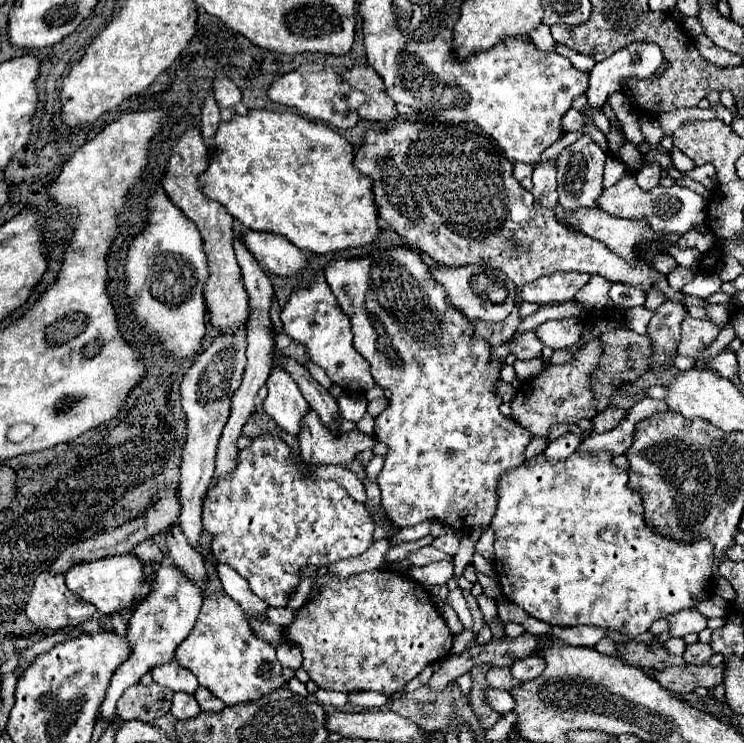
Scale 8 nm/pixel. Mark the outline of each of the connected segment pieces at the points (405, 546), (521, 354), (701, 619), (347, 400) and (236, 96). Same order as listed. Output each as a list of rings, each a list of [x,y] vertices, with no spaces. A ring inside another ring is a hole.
[[[429,534],[418,541],[404,542],[391,547],[386,554],[386,561],[389,563],[396,562],[397,565],[408,568],[409,566],[413,565],[408,559],[408,554],[415,552],[422,547],[432,545],[433,541],[434,537]]]
[[[534,331],[518,335],[512,341],[512,353],[516,355],[516,359],[534,359],[534,357],[540,357],[542,349],[544,349],[544,345],[542,345],[542,341],[538,341]]]
[[[686,609],[676,613],[668,621],[670,621],[670,635],[684,637],[688,633],[700,633],[702,629],[706,629],[708,619],[698,609]]]
[[[340,395],[338,397],[338,405],[340,405],[340,415],[346,419],[346,421],[360,421],[366,413],[366,397],[364,395],[356,395],[356,397],[350,397],[350,395]]]
[[[216,75],[214,79],[214,97],[220,107],[236,109],[240,101],[240,89],[226,77],[226,75]]]

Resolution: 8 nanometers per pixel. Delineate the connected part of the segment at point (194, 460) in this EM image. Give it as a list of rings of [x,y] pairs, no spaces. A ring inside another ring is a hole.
[[[238,331],[234,335],[218,335],[214,343],[202,351],[188,373],[184,375],[184,381],[180,385],[182,393],[182,407],[188,415],[188,439],[184,445],[182,453],[182,475],[180,475],[180,503],[182,503],[182,513],[178,517],[178,525],[182,533],[186,535],[186,541],[204,557],[210,553],[206,547],[200,545],[200,535],[202,535],[202,523],[200,523],[200,513],[202,513],[202,501],[206,497],[208,485],[214,477],[214,459],[216,459],[216,449],[218,449],[218,437],[222,435],[222,429],[228,421],[230,413],[230,399],[234,391],[238,389],[246,365],[246,333]]]

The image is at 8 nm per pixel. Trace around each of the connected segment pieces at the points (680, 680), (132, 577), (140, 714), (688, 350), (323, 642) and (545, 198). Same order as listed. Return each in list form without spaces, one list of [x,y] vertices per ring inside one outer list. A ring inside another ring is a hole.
[[[724,663],[718,667],[712,665],[684,665],[684,667],[668,667],[664,671],[656,671],[654,679],[662,683],[662,687],[670,689],[676,695],[690,693],[694,687],[706,687],[714,689],[716,685],[722,685],[724,677]]]
[[[132,553],[104,557],[92,563],[80,563],[80,565],[74,565],[70,571],[66,571],[68,589],[80,599],[96,605],[102,615],[112,615],[116,611],[132,609],[136,603],[140,603],[150,595],[154,579],[156,575],[154,573],[148,575],[144,571],[144,563]]]
[[[132,685],[118,701],[118,717],[122,721],[144,721],[152,723],[154,719],[166,715],[172,705],[174,691],[162,685]]]
[[[686,317],[682,321],[682,339],[678,345],[678,353],[684,357],[698,357],[720,333],[720,327],[710,319],[692,319]]]
[[[392,569],[366,571],[344,581],[338,581],[330,575],[320,575],[314,583],[320,587],[320,597],[310,599],[304,607],[300,607],[294,623],[286,627],[284,633],[288,641],[302,649],[302,667],[320,689],[344,693],[378,691],[392,695],[400,691],[408,681],[412,681],[418,673],[422,673],[426,665],[448,657],[454,635],[434,607],[430,593],[420,583],[402,577]]]
[[[536,163],[532,173],[532,195],[538,205],[546,209],[554,209],[558,205],[558,193],[556,193],[556,169],[554,163]]]

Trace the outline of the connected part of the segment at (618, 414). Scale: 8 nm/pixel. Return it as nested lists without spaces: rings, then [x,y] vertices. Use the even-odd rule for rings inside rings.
[[[608,407],[606,411],[598,413],[592,419],[592,433],[606,433],[610,429],[614,429],[622,419],[624,419],[626,411],[624,409],[616,409],[616,407]]]

